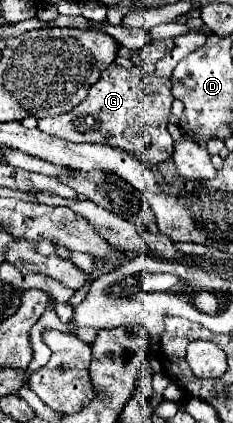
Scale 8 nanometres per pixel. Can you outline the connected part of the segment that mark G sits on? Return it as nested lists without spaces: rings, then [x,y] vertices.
[[[189,28],[185,36],[177,36],[175,50],[171,50],[157,64],[157,70],[153,72],[153,76],[147,76],[137,66],[123,68],[123,66],[111,64],[107,70],[103,70],[99,82],[91,86],[87,98],[79,106],[75,106],[75,110],[69,110],[67,114],[61,114],[55,118],[39,120],[39,128],[67,142],[107,144],[111,148],[137,154],[139,160],[149,160],[155,164],[171,158],[173,140],[167,132],[167,118],[171,114],[171,104],[173,104],[171,70],[173,70],[173,64],[177,64],[183,56],[197,50],[205,42],[205,38],[207,34],[203,28]]]

